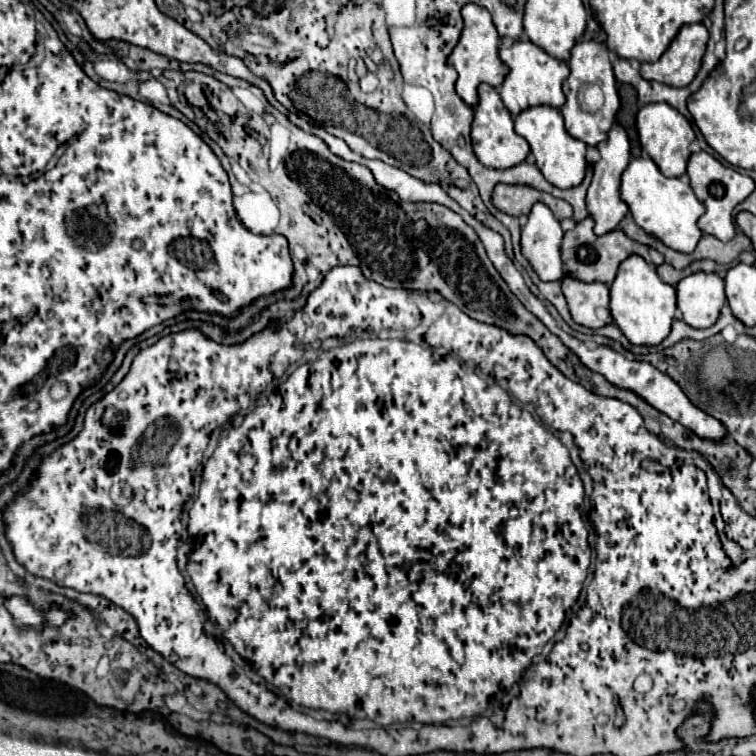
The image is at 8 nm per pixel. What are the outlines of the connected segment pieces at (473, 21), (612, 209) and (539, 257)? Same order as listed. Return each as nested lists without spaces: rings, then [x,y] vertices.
[[[467,3],[461,11],[463,19],[465,19],[465,27],[461,31],[461,39],[457,43],[457,47],[453,49],[451,57],[449,57],[449,63],[457,69],[459,73],[459,79],[457,79],[457,93],[459,97],[475,107],[477,105],[477,87],[481,83],[489,83],[491,87],[499,87],[507,75],[507,65],[499,59],[497,55],[497,47],[499,47],[499,35],[497,35],[497,29],[493,25],[493,19],[491,19],[491,13],[481,7],[481,5],[475,5],[475,3]]]
[[[613,125],[607,133],[607,139],[601,141],[597,145],[597,151],[601,155],[599,161],[593,163],[593,181],[589,185],[589,191],[587,191],[587,211],[591,213],[591,217],[595,219],[595,233],[597,235],[603,235],[603,233],[609,233],[613,231],[619,221],[629,213],[625,201],[621,199],[619,195],[619,183],[621,183],[621,173],[625,171],[625,167],[629,165],[629,139],[627,139],[627,133],[621,125]]]
[[[535,203],[521,229],[521,253],[529,259],[541,281],[559,281],[563,277],[559,257],[561,239],[563,229],[551,209],[543,203]]]

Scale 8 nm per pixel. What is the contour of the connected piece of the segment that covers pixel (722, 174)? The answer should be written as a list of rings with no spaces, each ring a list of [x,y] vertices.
[[[705,151],[691,155],[691,159],[687,163],[687,175],[691,179],[691,189],[695,191],[697,199],[705,205],[705,213],[699,219],[699,229],[703,233],[717,237],[719,241],[733,239],[733,235],[735,235],[733,209],[753,193],[753,189],[755,189],[753,179],[749,175],[741,175],[733,167],[723,165],[721,161],[717,161],[713,155],[709,155]]]

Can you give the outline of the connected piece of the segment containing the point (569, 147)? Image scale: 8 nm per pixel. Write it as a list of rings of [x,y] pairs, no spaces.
[[[549,105],[527,107],[525,111],[521,111],[515,117],[515,133],[521,135],[529,143],[531,153],[535,155],[537,167],[549,183],[553,183],[555,187],[561,187],[561,189],[569,189],[569,187],[577,187],[583,181],[585,167],[587,167],[587,161],[585,161],[587,145],[573,139],[565,131],[559,109],[549,107]]]

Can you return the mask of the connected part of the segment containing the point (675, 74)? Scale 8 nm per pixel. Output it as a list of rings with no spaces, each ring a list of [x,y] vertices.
[[[703,23],[683,25],[659,61],[641,65],[641,77],[671,87],[689,85],[701,67],[707,39],[709,31]]]

